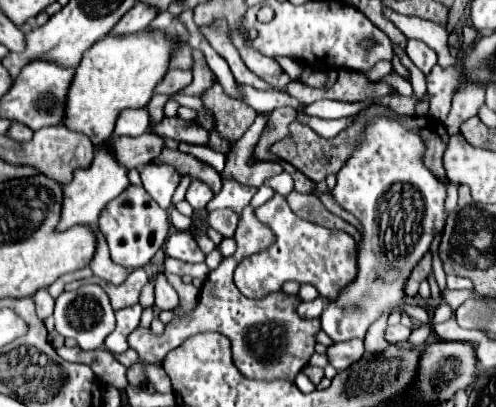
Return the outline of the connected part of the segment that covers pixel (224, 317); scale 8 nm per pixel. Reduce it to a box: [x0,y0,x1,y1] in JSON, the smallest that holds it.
[126,204,320,386]

